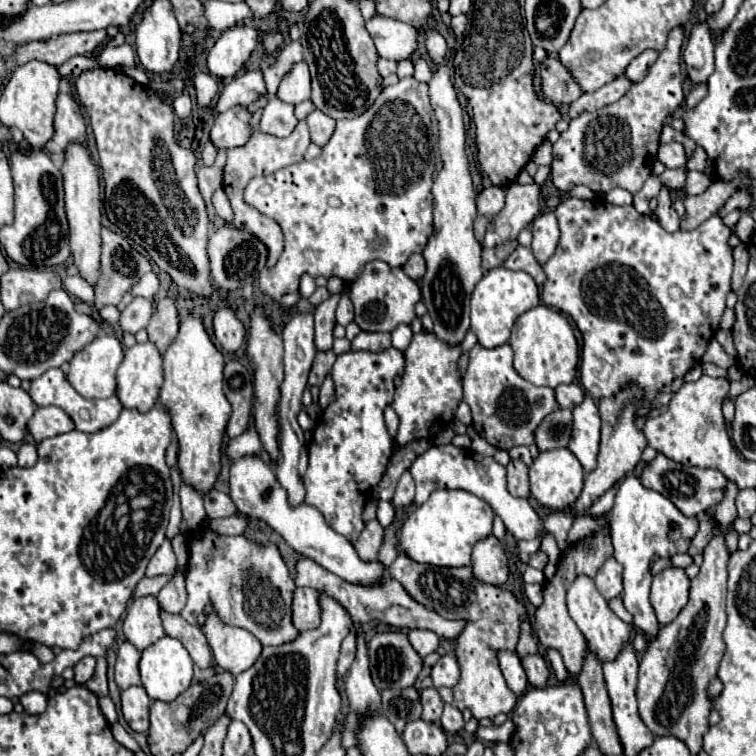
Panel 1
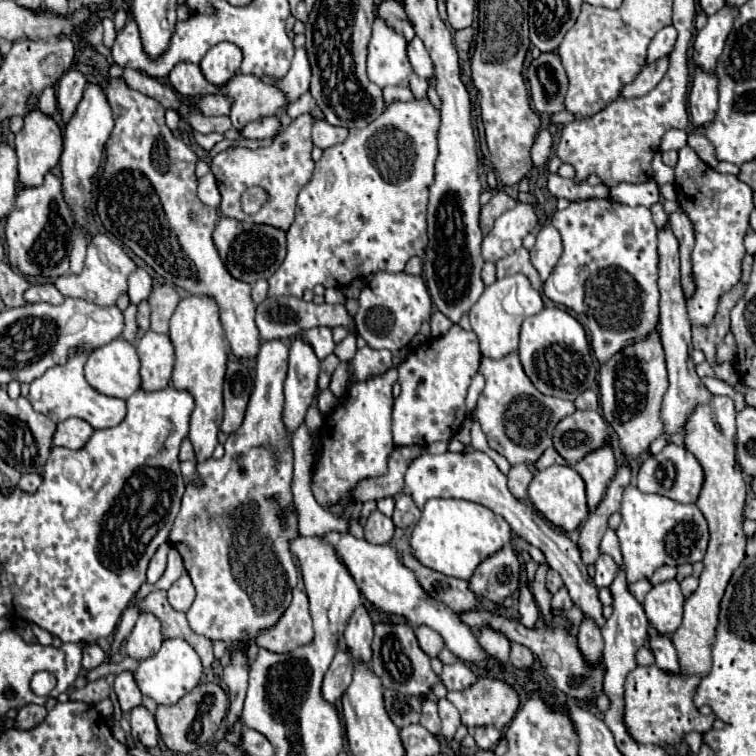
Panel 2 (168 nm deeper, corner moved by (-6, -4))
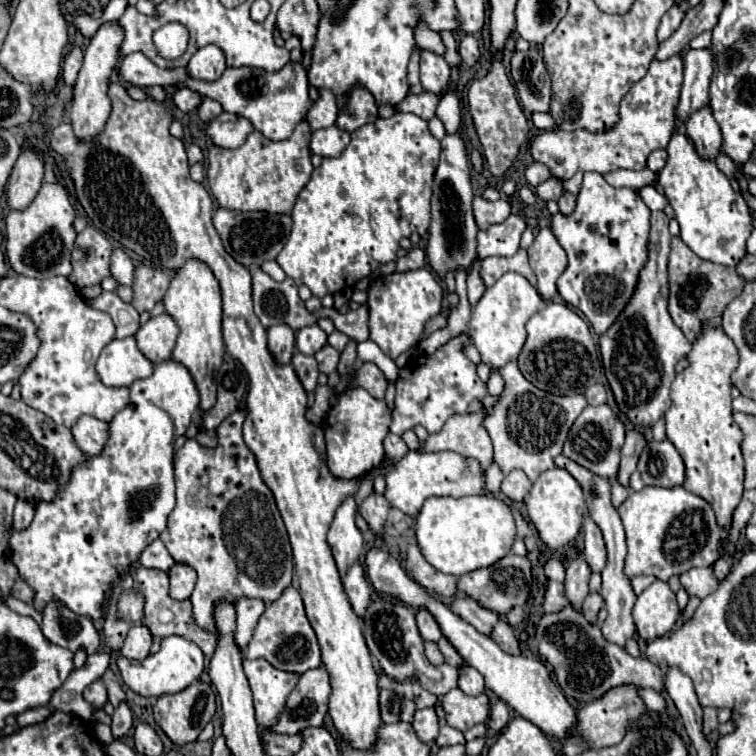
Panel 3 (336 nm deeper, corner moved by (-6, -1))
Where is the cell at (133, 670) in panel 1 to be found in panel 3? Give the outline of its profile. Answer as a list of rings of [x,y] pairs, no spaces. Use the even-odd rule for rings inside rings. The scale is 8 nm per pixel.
[[[123,702],[123,704],[119,704],[119,706],[115,708],[115,712],[113,712],[111,718],[113,718],[113,722],[111,722],[111,734],[113,734],[115,740],[121,740],[121,738],[129,732],[129,728],[133,726],[131,708]]]

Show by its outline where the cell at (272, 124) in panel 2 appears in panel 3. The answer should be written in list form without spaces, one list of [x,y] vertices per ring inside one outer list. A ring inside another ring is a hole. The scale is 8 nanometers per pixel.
[[[221,112],[217,118],[203,124],[203,134],[219,148],[241,146],[249,132],[253,132],[253,126],[251,122],[247,122],[247,118],[227,112]]]

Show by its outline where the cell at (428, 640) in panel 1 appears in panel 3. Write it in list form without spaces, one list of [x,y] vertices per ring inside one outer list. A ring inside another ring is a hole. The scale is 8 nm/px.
[[[419,608],[417,610],[417,628],[421,632],[421,638],[423,640],[433,640],[437,642],[441,638],[441,628],[437,624],[437,620],[433,618],[433,614],[425,608]]]

